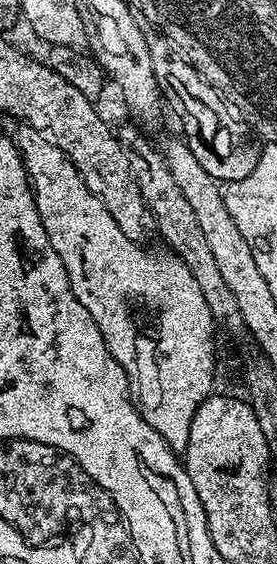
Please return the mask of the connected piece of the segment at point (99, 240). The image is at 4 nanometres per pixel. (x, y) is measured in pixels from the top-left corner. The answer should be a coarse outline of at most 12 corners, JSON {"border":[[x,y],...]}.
{"border":[[19,129],[36,210],[130,399],[185,453],[215,391],[192,270]]}

